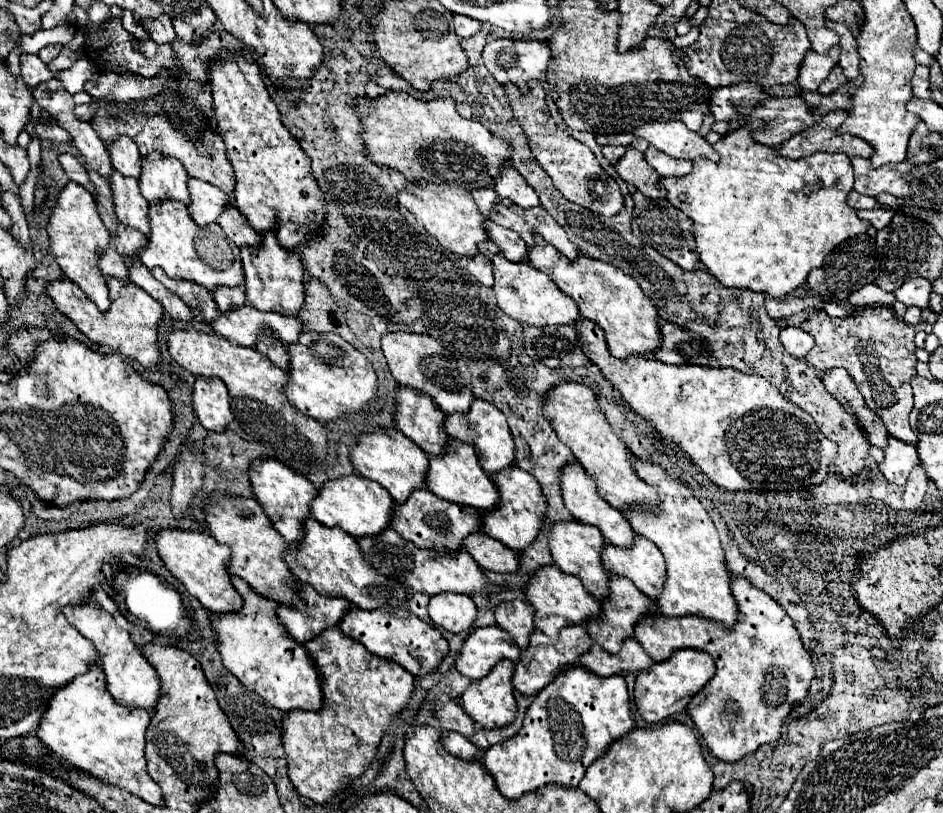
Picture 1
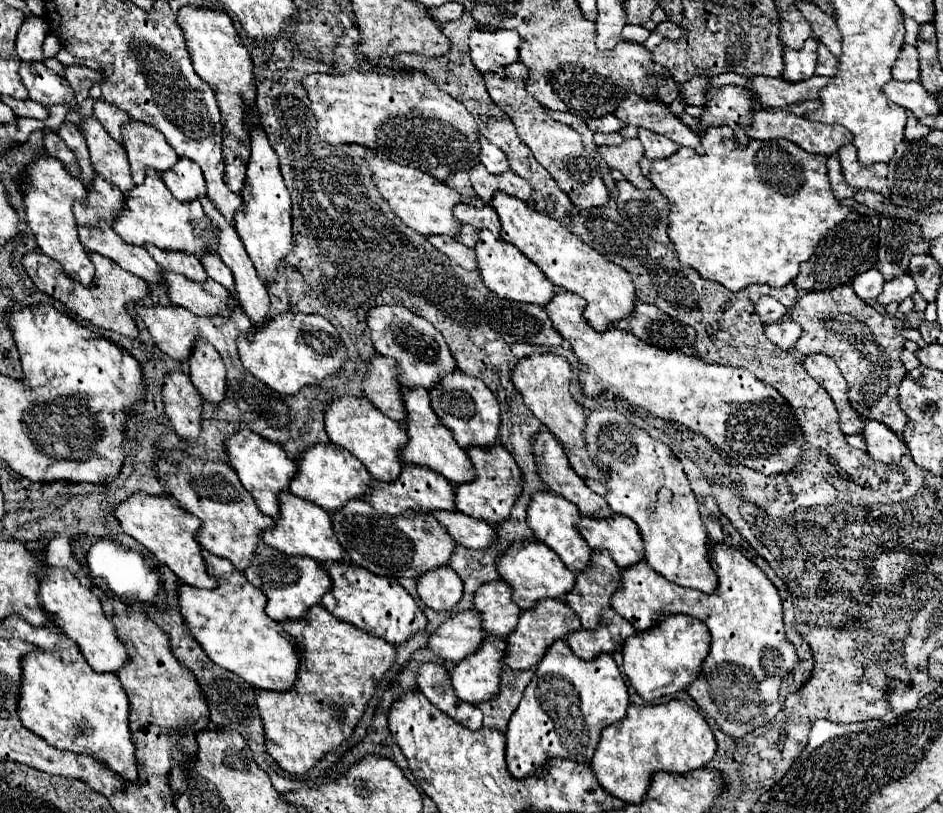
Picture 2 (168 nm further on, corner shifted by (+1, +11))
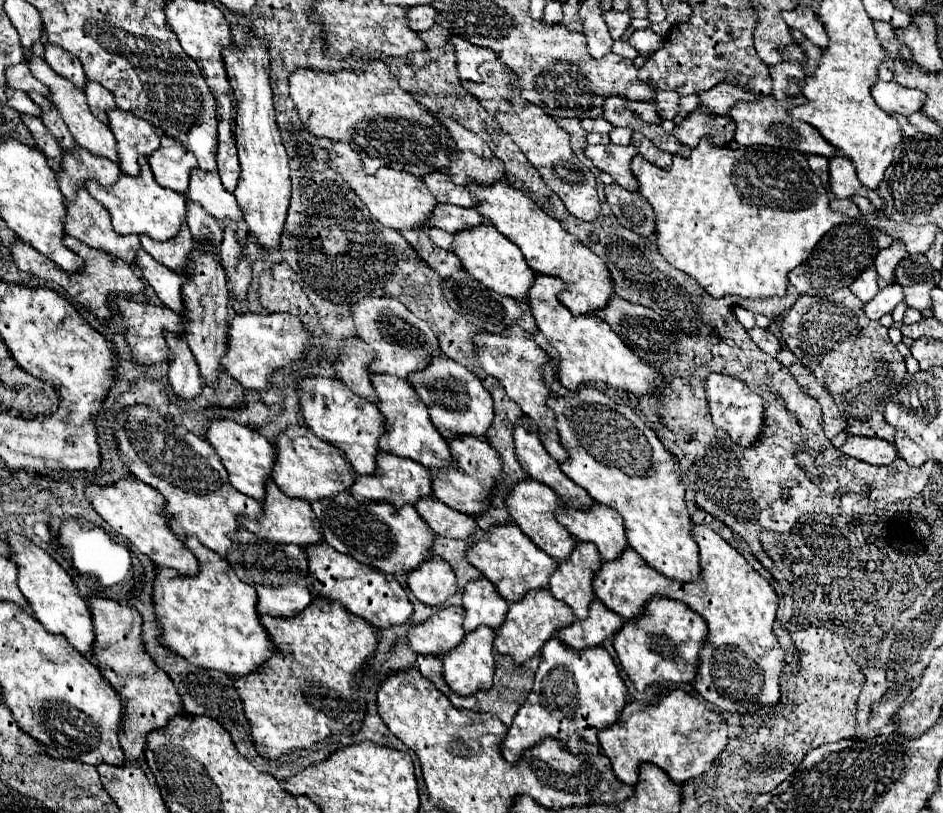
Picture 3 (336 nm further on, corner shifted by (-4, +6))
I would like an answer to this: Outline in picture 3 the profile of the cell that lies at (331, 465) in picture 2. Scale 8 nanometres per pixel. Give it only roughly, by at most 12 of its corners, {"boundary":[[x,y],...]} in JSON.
{"boundary":[[305,426],[277,436],[273,482],[315,502],[357,472]]}

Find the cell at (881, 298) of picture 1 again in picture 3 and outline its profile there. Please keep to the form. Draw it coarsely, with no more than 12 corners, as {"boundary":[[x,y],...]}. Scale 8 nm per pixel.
{"boundary":[[867,268],[851,286],[861,302],[877,292],[877,272]]}

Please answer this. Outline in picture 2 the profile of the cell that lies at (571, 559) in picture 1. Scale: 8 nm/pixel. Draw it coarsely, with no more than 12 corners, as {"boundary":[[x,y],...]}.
{"boundary":[[552,491],[530,497],[526,517],[570,571],[588,567],[592,549],[574,527],[576,505]]}

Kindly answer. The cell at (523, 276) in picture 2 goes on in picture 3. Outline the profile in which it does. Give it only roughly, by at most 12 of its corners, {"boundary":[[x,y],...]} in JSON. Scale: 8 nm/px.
{"boundary":[[495,226],[455,236],[463,268],[525,300],[537,274]]}

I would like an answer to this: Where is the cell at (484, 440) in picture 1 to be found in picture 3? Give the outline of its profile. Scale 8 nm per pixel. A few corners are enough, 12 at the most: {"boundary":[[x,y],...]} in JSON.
{"boundary":[[451,358],[409,378],[447,440],[483,438],[493,398]]}

